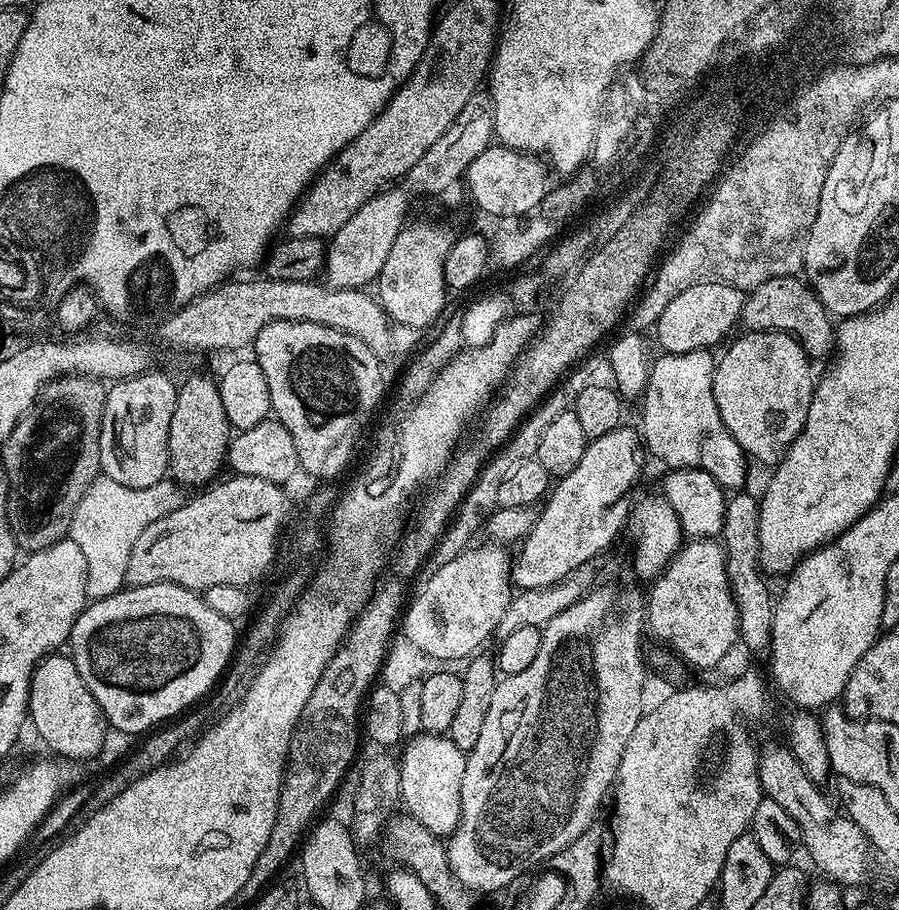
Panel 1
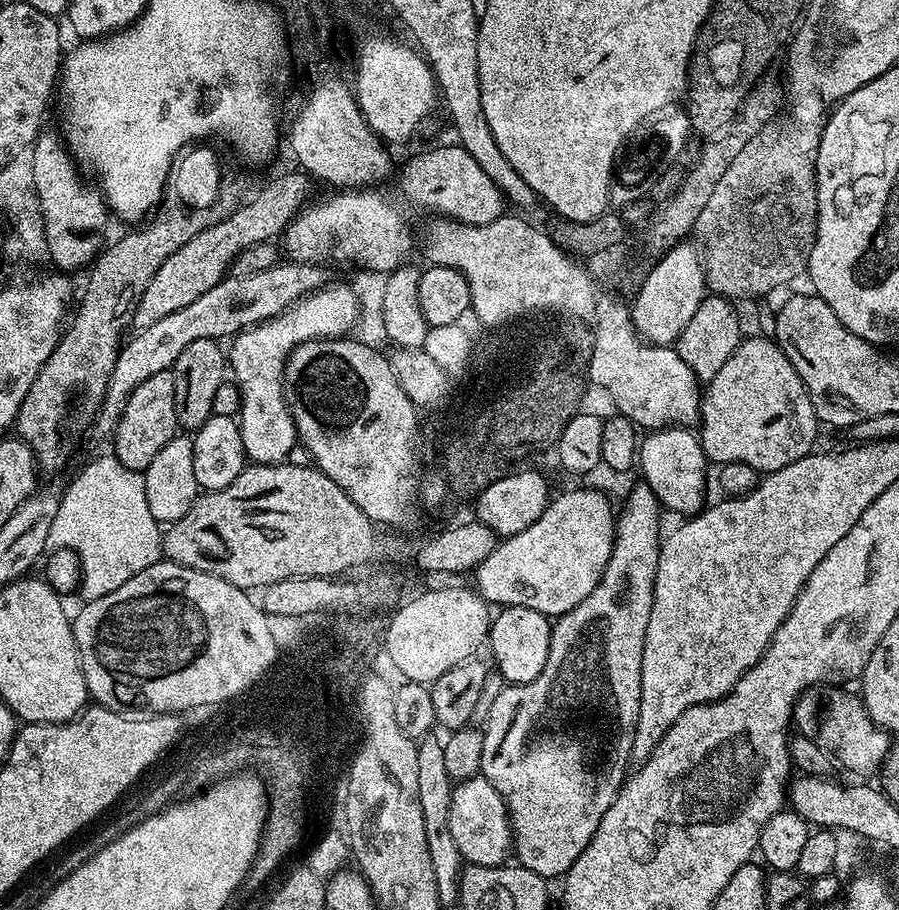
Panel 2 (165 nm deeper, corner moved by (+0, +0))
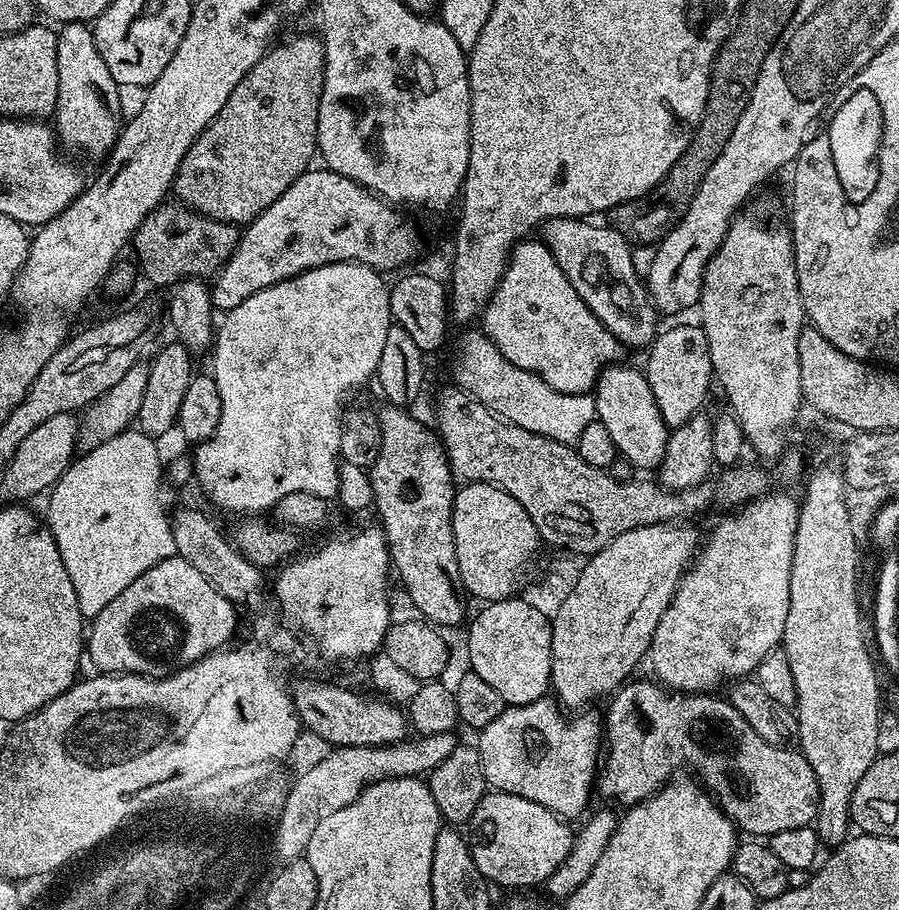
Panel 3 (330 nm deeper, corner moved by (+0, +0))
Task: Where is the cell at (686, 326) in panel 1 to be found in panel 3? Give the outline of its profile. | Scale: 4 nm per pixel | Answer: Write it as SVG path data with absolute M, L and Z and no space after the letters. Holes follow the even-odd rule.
M696 322L676 324L665 332L663 329L652 341L647 352L646 375L658 410L669 429L682 426L703 409L700 407L704 404L704 395L707 394L708 387L713 387L714 384L710 346L706 342L704 329Z

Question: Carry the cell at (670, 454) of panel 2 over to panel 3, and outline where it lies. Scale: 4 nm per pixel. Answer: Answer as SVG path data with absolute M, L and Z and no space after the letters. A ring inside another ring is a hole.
M624 363L608 365L597 375L593 388L596 417L600 420L613 439L617 453L631 462L635 469L652 471L657 469L665 456L666 442L670 431L662 418L649 386L647 375Z

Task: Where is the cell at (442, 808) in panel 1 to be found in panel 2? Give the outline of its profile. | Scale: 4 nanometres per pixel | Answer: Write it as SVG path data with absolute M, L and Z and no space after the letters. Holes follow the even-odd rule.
M482 775L459 781L453 787L450 798L448 828L463 859L468 864L494 868L505 863L504 860L514 848L512 825L508 818L508 805L494 790L494 786Z

